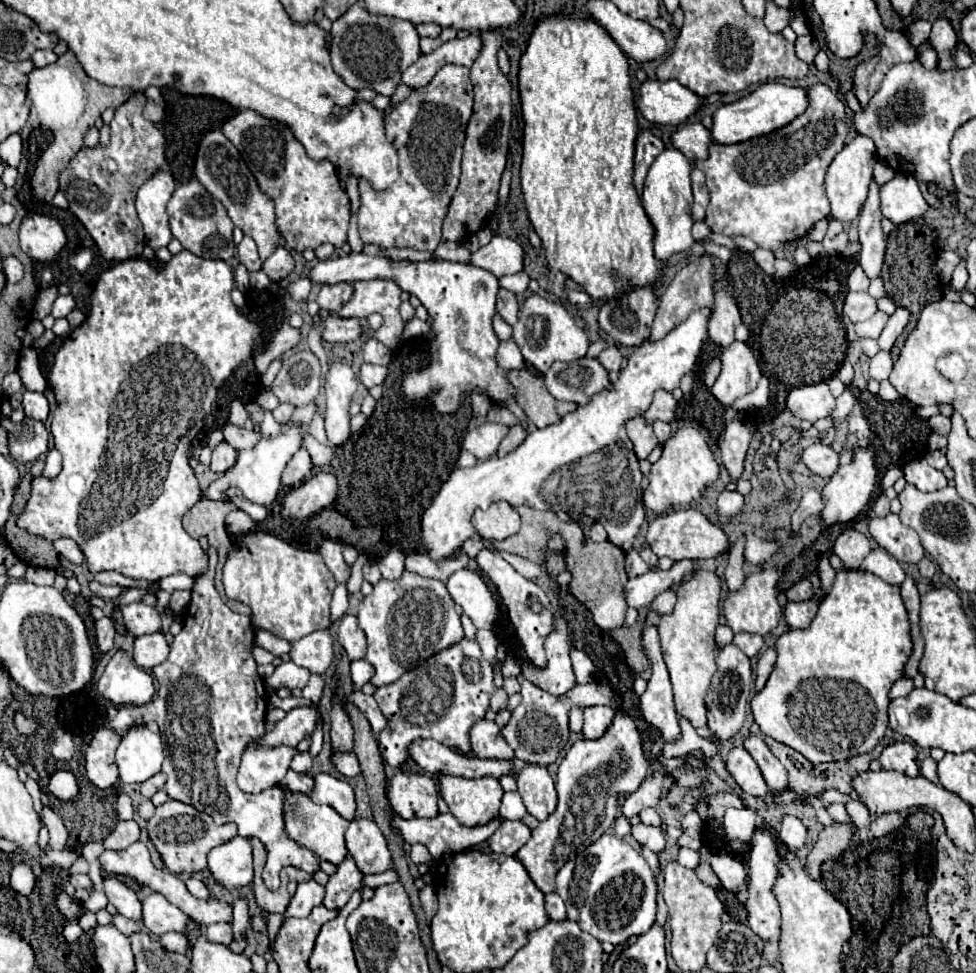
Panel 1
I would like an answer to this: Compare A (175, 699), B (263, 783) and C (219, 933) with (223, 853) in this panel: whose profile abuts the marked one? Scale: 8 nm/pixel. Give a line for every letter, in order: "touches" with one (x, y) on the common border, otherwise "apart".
A: touches (243, 836)
B: apart
C: apart

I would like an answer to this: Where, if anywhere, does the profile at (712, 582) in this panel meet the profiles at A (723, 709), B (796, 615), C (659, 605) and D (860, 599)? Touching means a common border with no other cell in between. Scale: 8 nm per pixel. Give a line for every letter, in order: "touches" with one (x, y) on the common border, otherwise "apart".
A: touches (710, 687)
B: apart
C: touches (674, 606)
D: apart

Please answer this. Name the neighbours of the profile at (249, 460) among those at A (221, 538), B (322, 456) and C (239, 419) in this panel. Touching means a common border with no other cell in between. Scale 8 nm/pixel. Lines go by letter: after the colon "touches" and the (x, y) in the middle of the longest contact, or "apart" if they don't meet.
A: touches (215, 501)
B: touches (301, 439)
C: apart

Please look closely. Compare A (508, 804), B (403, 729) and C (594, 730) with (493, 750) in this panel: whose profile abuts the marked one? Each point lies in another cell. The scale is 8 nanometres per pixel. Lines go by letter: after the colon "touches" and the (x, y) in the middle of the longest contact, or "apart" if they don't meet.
A: apart
B: touches (469, 733)
C: apart

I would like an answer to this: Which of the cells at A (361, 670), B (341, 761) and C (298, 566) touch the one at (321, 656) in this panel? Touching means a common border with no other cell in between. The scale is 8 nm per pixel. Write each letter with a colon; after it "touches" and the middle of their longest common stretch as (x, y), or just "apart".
A: apart
B: apart
C: touches (311, 631)

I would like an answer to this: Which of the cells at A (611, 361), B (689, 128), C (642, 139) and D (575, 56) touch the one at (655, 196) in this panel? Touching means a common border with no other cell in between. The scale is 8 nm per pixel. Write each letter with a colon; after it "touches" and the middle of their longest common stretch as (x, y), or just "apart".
A: apart
B: touches (681, 153)
C: touches (648, 169)
D: touches (654, 230)

